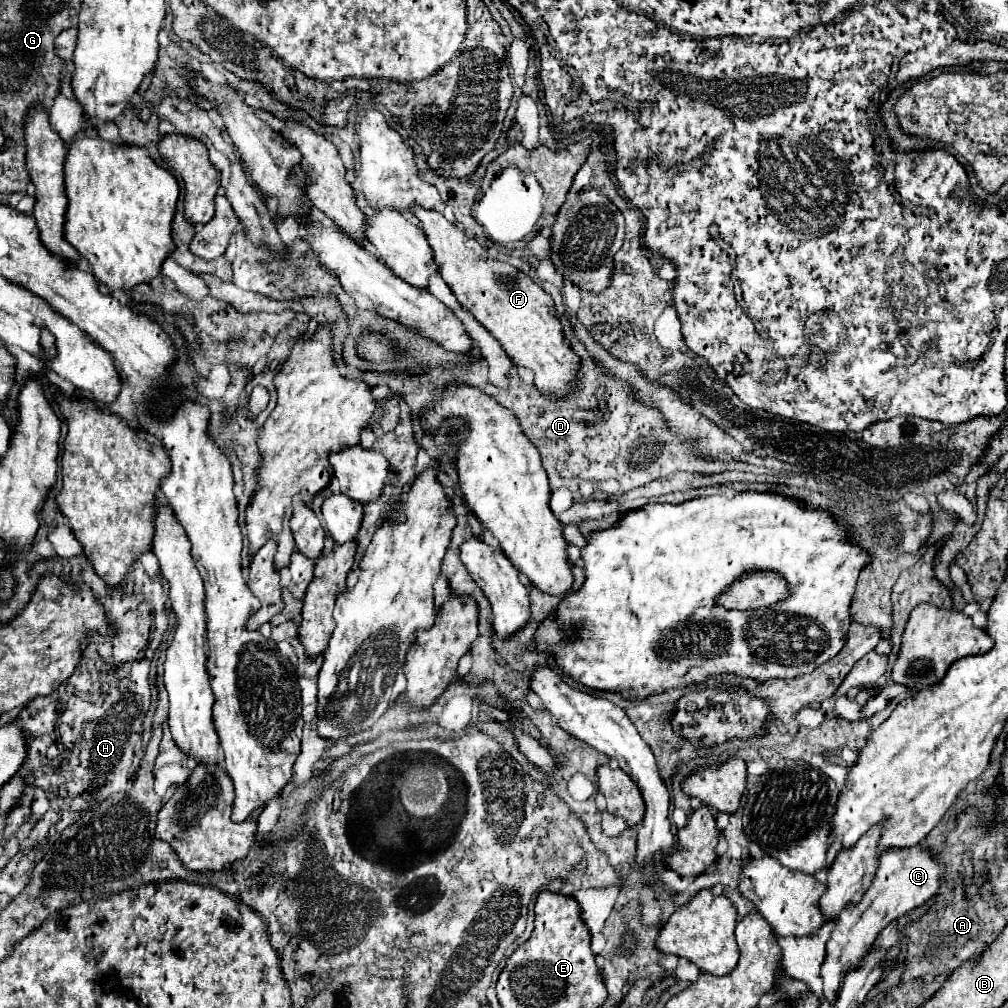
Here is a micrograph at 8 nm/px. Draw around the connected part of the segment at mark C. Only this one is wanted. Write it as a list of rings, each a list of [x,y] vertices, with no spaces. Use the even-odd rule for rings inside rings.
[[[922,845],[910,847],[910,849],[888,849],[880,857],[880,867],[874,875],[872,885],[864,893],[860,905],[848,907],[848,911],[842,911],[838,917],[838,923],[834,931],[830,933],[828,945],[826,945],[826,959],[822,963],[822,981],[824,981],[824,997],[834,1003],[838,997],[838,989],[842,985],[844,971],[856,969],[862,959],[872,949],[878,933],[890,925],[892,921],[900,919],[908,911],[920,907],[924,901],[928,901],[940,887],[940,875],[944,873],[944,867],[934,861],[934,857],[922,849]]]

